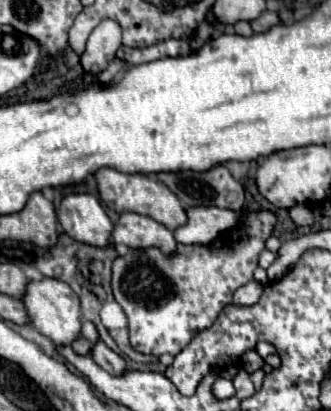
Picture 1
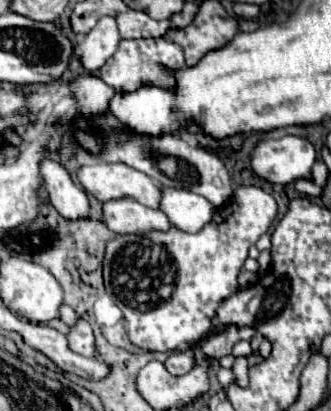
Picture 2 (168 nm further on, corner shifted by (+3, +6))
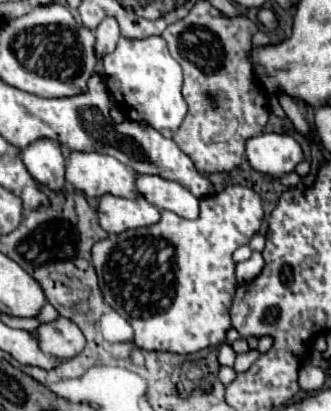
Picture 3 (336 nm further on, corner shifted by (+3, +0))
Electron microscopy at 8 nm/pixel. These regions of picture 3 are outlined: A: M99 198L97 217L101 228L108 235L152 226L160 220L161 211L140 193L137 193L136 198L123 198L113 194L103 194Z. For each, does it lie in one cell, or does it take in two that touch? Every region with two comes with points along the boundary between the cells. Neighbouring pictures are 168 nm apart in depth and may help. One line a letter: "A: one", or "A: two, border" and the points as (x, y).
A: one

